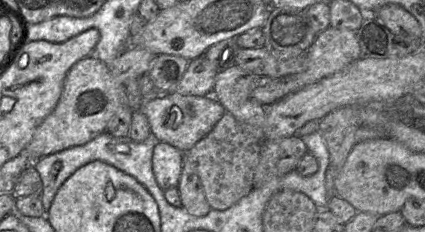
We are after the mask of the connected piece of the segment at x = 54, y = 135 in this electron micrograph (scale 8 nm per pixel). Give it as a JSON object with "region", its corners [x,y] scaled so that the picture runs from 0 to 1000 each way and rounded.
{"region":[[[214,233],[165,293],[132,461],[87,547],[71,616],[47,664],[61,664],[82,694],[165,634],[195,625],[252,569],[259,513],[292,457],[301,457],[294,371],[266,336],[256,280]]]}

